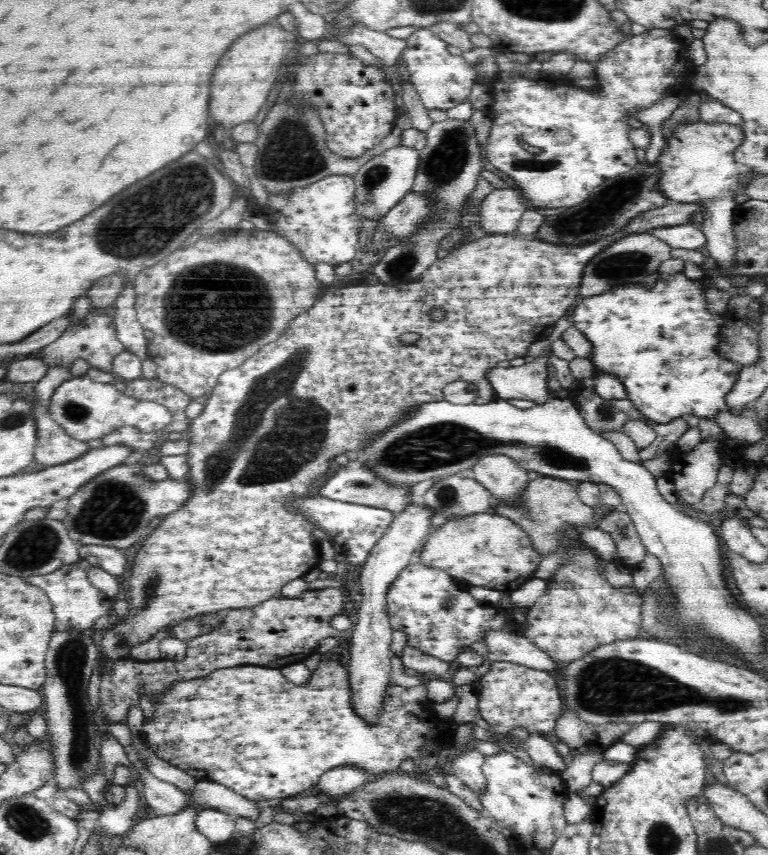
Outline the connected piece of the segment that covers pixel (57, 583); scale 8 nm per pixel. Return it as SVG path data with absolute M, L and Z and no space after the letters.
M78 563L63 564L58 570L54 570L54 572L29 576L25 578L25 581L28 584L41 588L45 592L45 595L52 603L56 621L58 621L58 624L62 624L62 626L90 631L98 618L112 613L111 598L102 591L99 591L90 582L86 570L78 565Z

